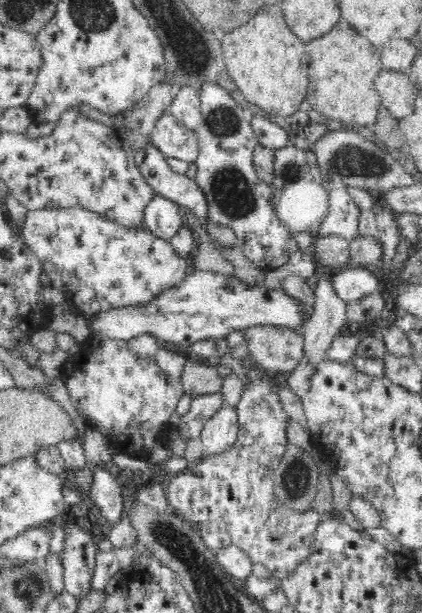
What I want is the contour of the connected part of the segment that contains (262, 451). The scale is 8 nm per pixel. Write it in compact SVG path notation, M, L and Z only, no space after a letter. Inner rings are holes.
M249 355L243 358L242 366L250 381L243 386L242 396L235 406L240 423L236 444L224 454L202 458L181 473L173 475L167 485L165 496L168 507L192 524L198 525L205 521L223 521L228 533L230 533L233 545L244 550L250 556L253 564L266 566L273 577L282 580L289 575L294 575L300 564L308 561L308 558L313 554L315 533L322 514L313 507L306 512L299 513L283 504L274 492L273 473L288 443L285 433L288 416L282 409L276 388L277 384L271 374L260 373L256 369L256 363L251 360Z

